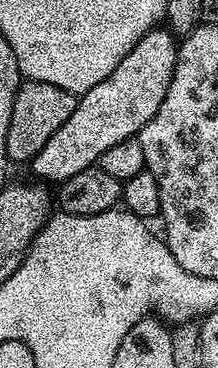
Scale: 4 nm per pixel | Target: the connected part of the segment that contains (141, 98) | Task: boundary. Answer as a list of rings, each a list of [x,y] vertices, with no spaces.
[[[154,28],[146,32],[139,44],[119,60],[119,68],[115,68],[107,80],[95,84],[95,88],[77,98],[77,107],[71,112],[67,124],[63,124],[63,128],[59,128],[59,132],[55,132],[33,158],[31,169],[37,177],[34,179],[49,184],[71,180],[71,176],[83,172],[83,168],[98,165],[103,152],[119,144],[119,140],[140,135],[147,120],[159,112],[163,96],[167,96],[177,63],[178,45],[178,39],[168,29]]]

